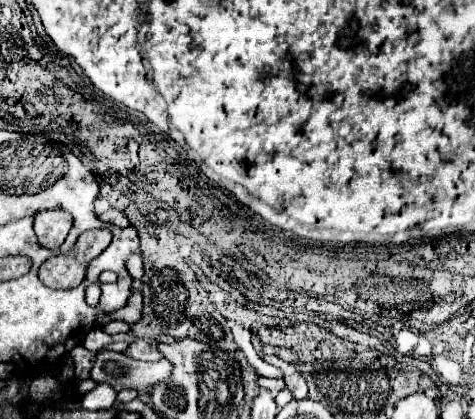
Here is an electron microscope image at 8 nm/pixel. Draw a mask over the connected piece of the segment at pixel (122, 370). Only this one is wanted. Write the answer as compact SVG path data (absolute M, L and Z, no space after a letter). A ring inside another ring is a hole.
M103 350L97 354L91 378L95 382L105 382L119 392L125 388L137 388L139 384L151 388L153 384L165 382L171 376L171 368L171 362L165 358L159 362L139 362L127 358L125 354Z

